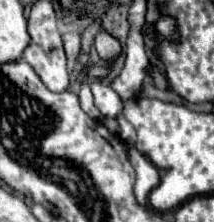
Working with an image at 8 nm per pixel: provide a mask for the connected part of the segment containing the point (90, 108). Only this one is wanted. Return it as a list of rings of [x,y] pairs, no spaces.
[[[83,82],[83,84],[81,84],[81,89],[78,96],[80,106],[88,116],[95,118],[95,120],[101,120],[101,118],[103,118],[103,116],[101,116],[101,112],[95,108],[94,98],[91,93],[89,82]]]

